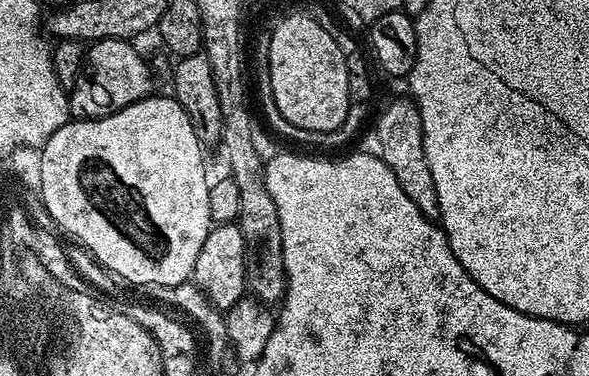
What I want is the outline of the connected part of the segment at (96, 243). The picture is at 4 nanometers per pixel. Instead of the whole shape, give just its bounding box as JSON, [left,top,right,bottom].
[39,95,213,285]

